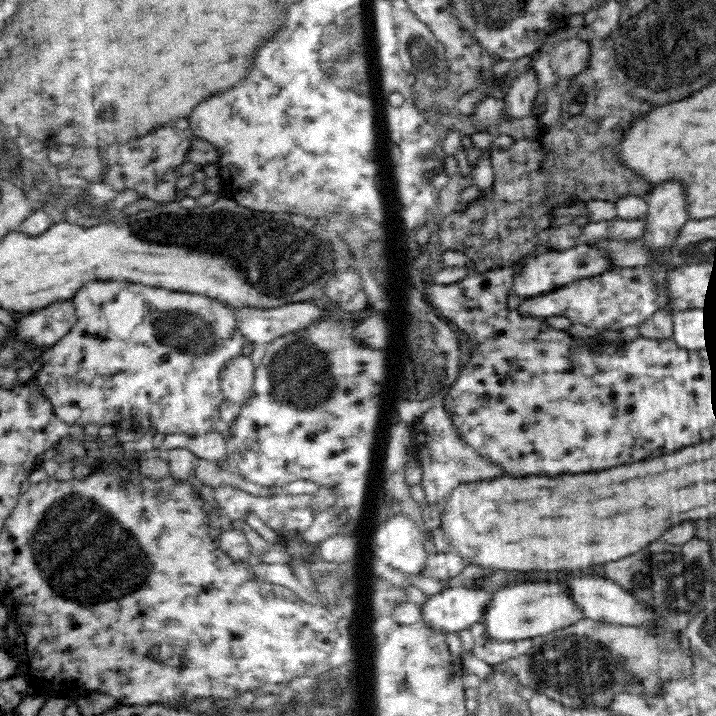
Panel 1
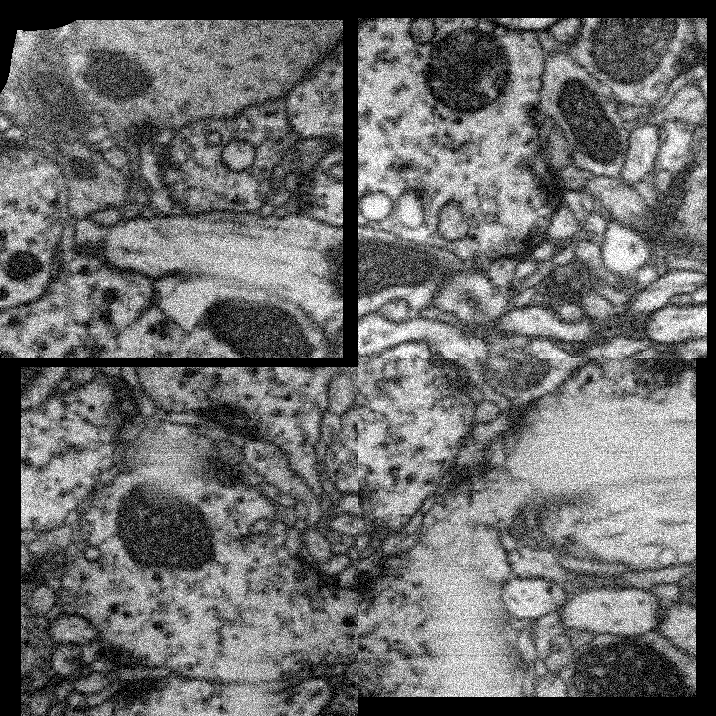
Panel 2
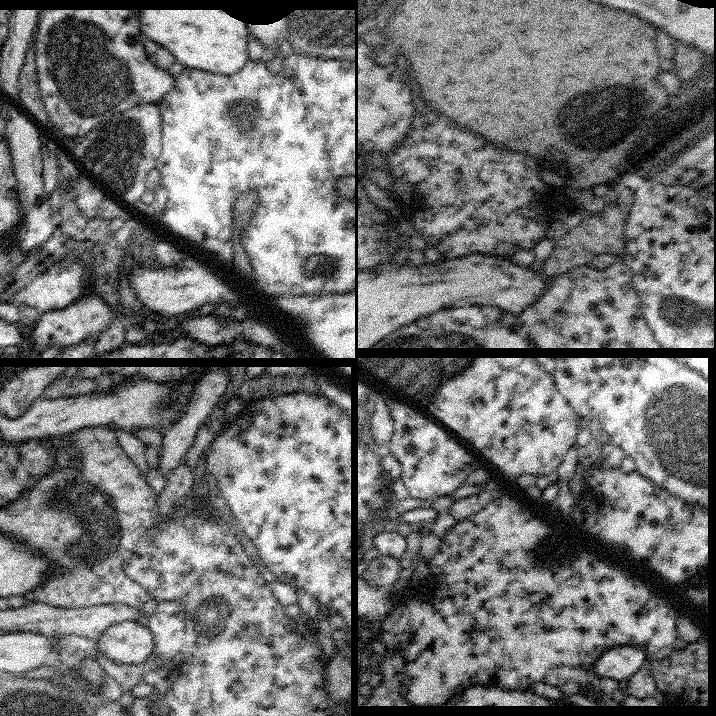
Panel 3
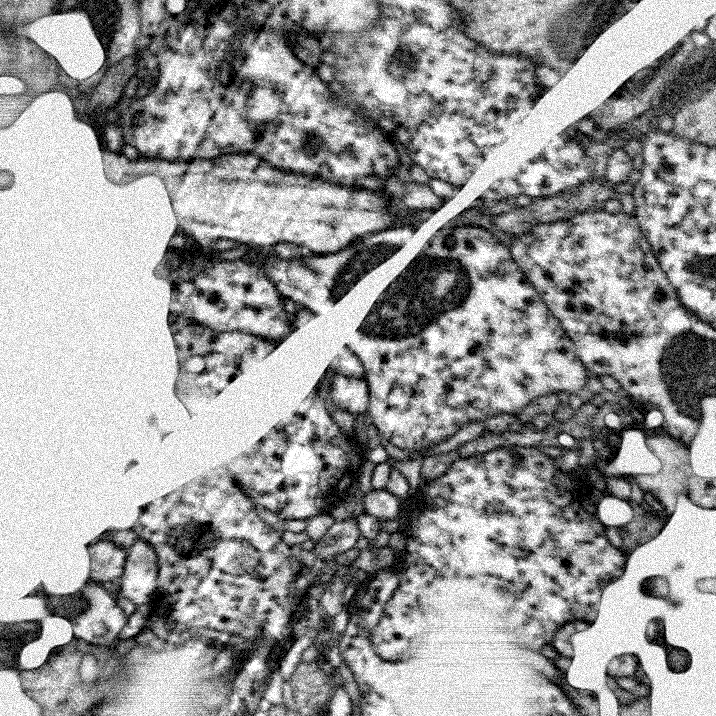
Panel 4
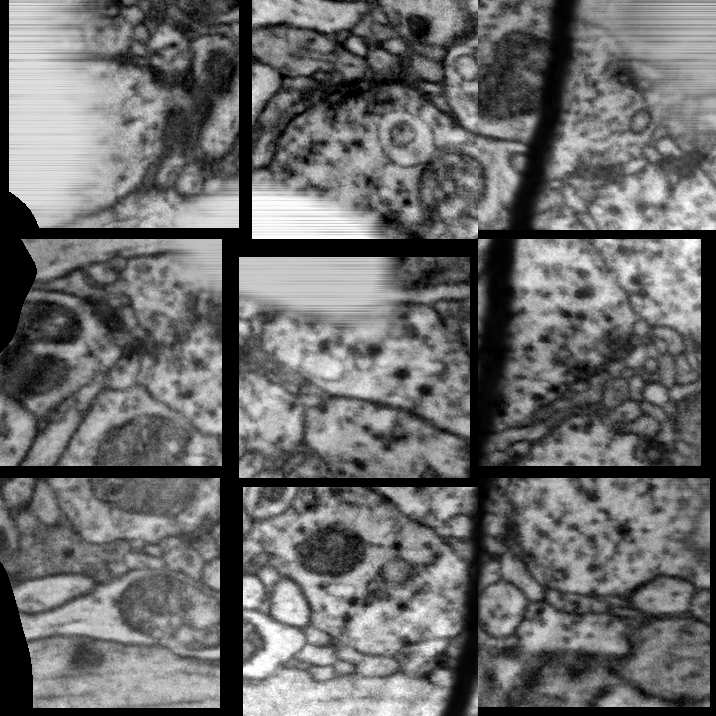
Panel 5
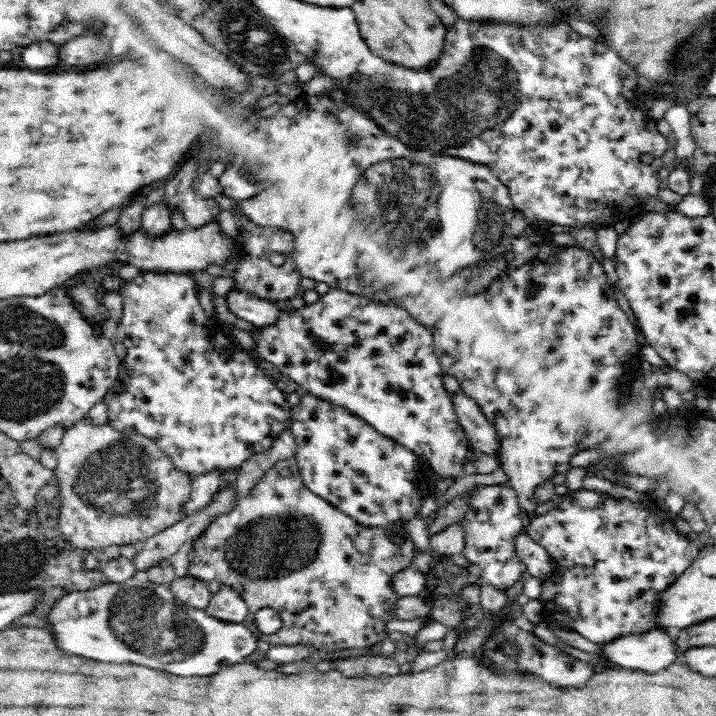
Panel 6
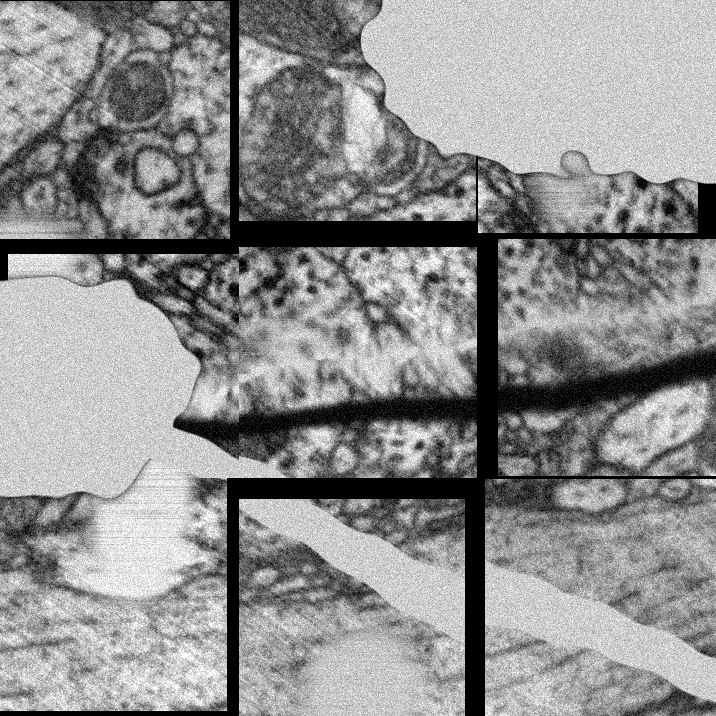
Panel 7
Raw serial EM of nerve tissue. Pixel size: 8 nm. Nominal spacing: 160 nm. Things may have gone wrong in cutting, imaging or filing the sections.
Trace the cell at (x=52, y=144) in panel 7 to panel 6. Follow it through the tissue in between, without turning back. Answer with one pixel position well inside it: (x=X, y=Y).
(x=180, y=198)

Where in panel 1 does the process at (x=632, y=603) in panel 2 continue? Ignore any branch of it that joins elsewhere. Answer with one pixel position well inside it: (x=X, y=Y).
(x=530, y=612)

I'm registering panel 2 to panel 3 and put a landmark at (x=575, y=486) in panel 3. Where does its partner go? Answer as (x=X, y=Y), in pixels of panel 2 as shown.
(x=126, y=418)

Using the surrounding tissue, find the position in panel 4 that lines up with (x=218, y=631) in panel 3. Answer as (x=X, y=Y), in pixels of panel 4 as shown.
(x=204, y=562)

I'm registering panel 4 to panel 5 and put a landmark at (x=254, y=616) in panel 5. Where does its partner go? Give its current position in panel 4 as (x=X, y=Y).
(x=98, y=579)

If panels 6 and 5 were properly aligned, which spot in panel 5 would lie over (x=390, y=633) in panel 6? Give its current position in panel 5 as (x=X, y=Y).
(x=457, y=622)

